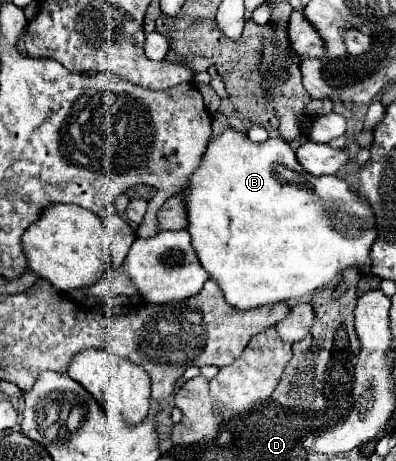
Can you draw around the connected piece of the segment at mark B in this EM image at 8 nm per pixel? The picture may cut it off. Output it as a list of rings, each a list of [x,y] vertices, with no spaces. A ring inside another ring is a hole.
[[[225,128],[223,134],[211,136],[201,166],[189,176],[183,200],[191,246],[203,270],[217,282],[225,300],[237,310],[307,296],[349,266],[357,266],[363,272],[369,270],[369,250],[377,236],[373,212],[349,190],[345,180],[307,174],[291,146],[281,138],[269,138],[257,144],[235,128]]]

